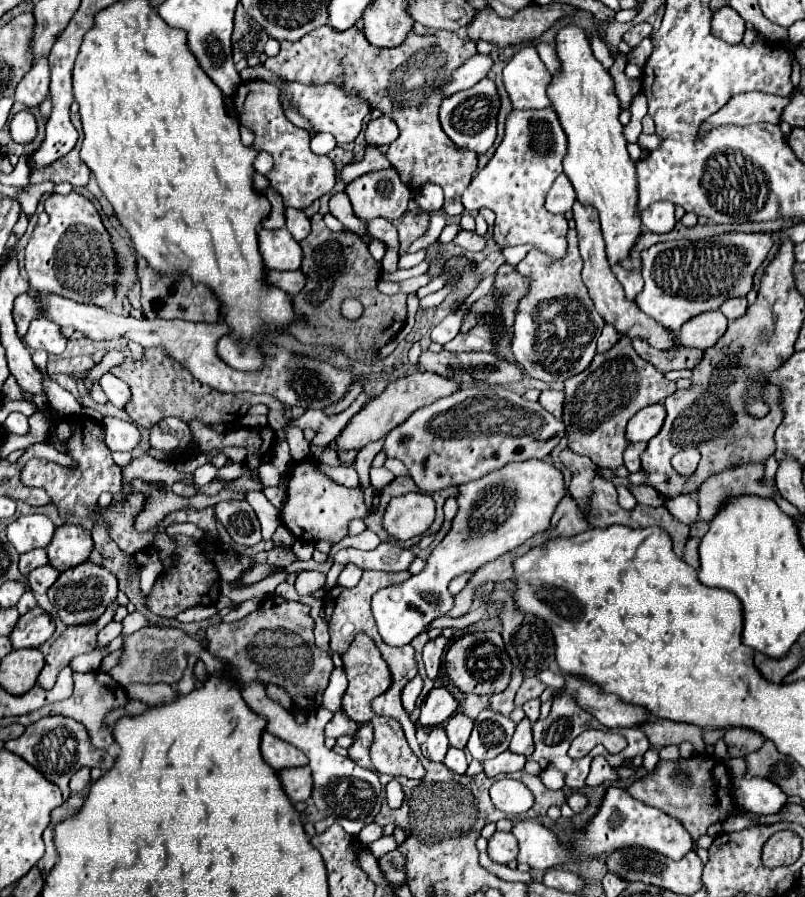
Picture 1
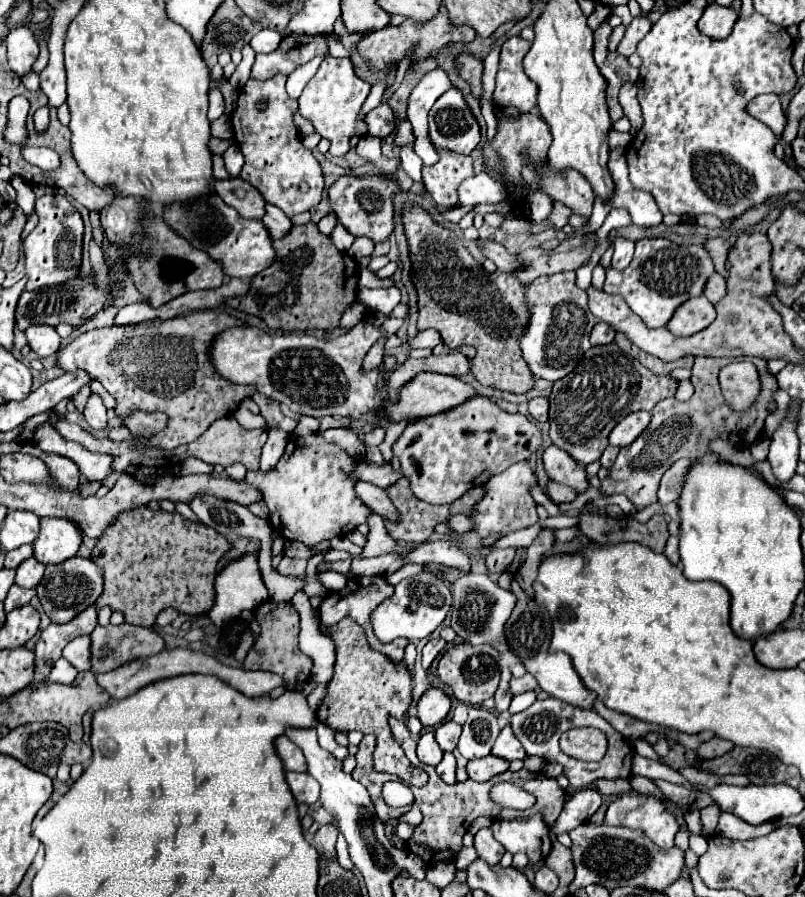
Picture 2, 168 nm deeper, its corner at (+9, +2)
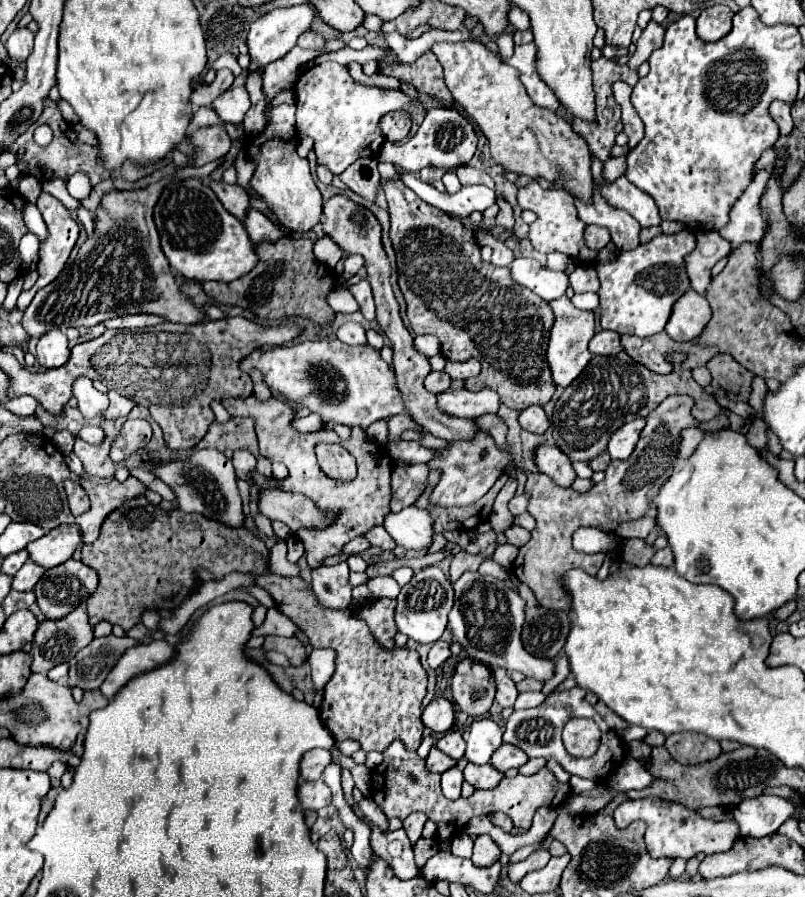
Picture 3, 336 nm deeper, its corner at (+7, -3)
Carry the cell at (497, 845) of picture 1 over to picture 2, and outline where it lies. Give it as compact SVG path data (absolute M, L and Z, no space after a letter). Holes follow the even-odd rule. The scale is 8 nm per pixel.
M490 827L480 829L480 831L474 835L474 849L476 849L478 857L484 859L488 865L498 865L500 859L502 859L502 855L506 853L504 847L494 839Z

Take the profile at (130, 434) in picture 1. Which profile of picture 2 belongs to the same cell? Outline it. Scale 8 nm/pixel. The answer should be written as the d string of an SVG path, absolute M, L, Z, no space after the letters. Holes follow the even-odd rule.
M90 395L88 405L84 409L84 419L86 423L96 429L96 431L106 431L108 429L108 415L106 407L102 405L102 399L98 395Z

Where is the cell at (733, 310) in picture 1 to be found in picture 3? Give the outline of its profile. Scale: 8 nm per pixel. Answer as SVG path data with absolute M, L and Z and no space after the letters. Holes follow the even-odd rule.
M712 230L696 232L696 248L694 252L686 254L686 274L690 278L690 286L706 294L706 286L710 284L710 270L712 266L730 252L730 244Z

